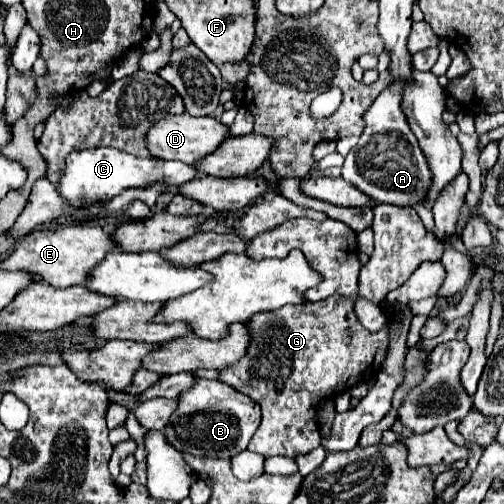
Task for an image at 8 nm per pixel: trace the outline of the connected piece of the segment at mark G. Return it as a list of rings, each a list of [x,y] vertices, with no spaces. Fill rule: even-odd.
[[[330,296],[320,302],[306,302],[304,306],[282,306],[278,310],[266,314],[254,314],[246,326],[250,328],[250,346],[242,360],[238,360],[230,368],[258,368],[258,404],[262,408],[262,426],[258,434],[250,440],[250,450],[262,454],[264,458],[270,456],[298,456],[310,452],[320,446],[320,428],[316,424],[316,412],[320,402],[336,396],[336,390],[352,388],[360,382],[372,380],[388,350],[388,328],[394,322],[394,316],[388,316],[386,326],[378,332],[368,332],[354,314],[354,298]]]

